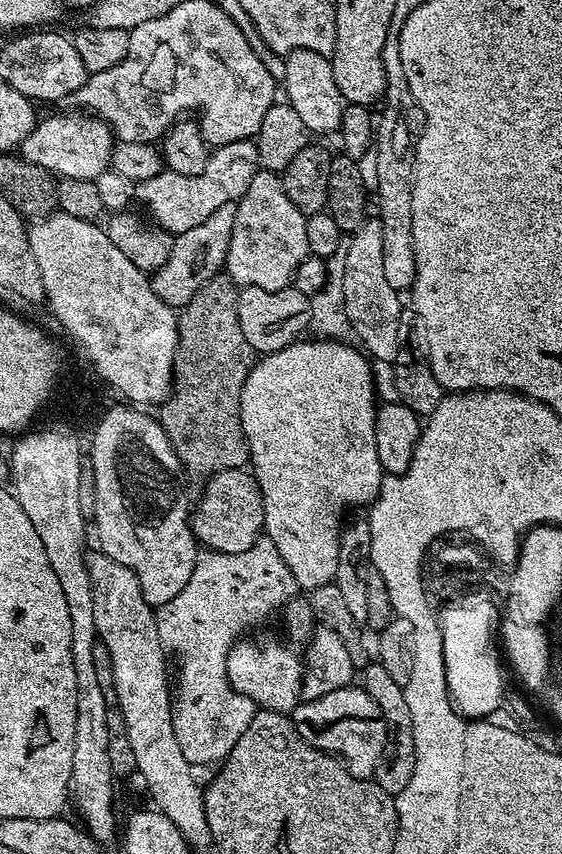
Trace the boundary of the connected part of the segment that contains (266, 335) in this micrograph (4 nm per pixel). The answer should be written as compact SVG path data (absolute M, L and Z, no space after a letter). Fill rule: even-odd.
M244 286L236 293L238 326L250 342L253 353L267 354L294 344L309 331L312 322L312 301L306 293L289 286L282 290L262 290L258 286Z

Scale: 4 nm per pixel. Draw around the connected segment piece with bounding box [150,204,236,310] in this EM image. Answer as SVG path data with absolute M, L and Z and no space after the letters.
M227 204L214 210L200 225L175 237L168 256L155 269L157 272L150 276L154 294L158 294L162 302L166 302L173 310L183 310L207 280L221 275L226 254L230 250L230 234L234 230L235 217L236 204Z

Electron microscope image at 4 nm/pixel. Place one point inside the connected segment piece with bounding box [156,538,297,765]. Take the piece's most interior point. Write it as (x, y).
(226, 594)

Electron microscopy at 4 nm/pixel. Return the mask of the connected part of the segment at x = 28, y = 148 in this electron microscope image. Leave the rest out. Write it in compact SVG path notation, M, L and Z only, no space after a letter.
M76 114L80 116L48 116L39 121L32 133L18 145L18 152L23 159L37 164L48 173L57 177L70 179L86 179L95 181L97 176L109 171L114 151L112 126L95 114Z

